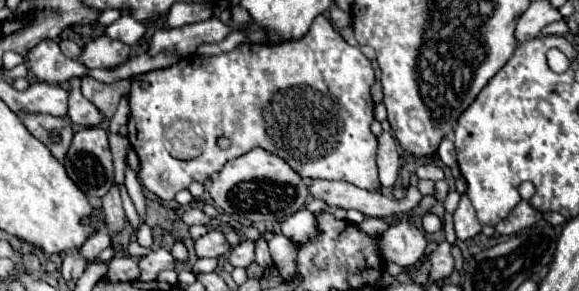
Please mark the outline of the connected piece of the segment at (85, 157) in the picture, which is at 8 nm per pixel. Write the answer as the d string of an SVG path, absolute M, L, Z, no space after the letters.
M84 128L74 134L74 140L70 144L70 150L64 160L66 174L70 180L90 198L100 200L110 186L114 184L114 166L112 166L112 152L108 146L108 134L104 128Z

